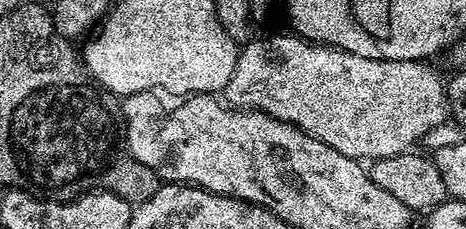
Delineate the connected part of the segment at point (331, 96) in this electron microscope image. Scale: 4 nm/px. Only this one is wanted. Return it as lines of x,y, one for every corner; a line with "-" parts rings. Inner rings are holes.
295,34
287,35
268,36
265,40
253,38
239,49
236,57
236,65
234,66
234,74
230,78
226,89
226,100
231,107
241,110
265,112
267,116
272,116
275,120
293,124
295,128
300,128
308,136
313,136
322,142
326,142
326,146
338,150
338,154
346,154
351,160
359,160
361,162
381,160
387,156
397,156
403,152
415,149
417,147
415,144
419,145
423,141
424,135
430,130
434,130
434,126
443,124
449,119
450,101
448,99
445,77
440,77
432,68
424,68
428,66
425,66
423,63
415,60
358,58
358,54
350,54
349,52
342,51
340,48
329,48
322,44
314,44
311,40
304,40

